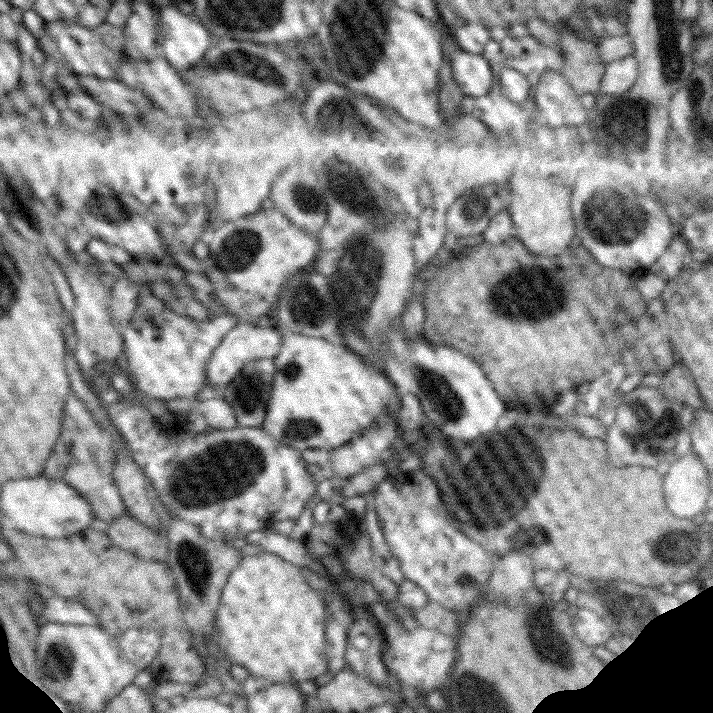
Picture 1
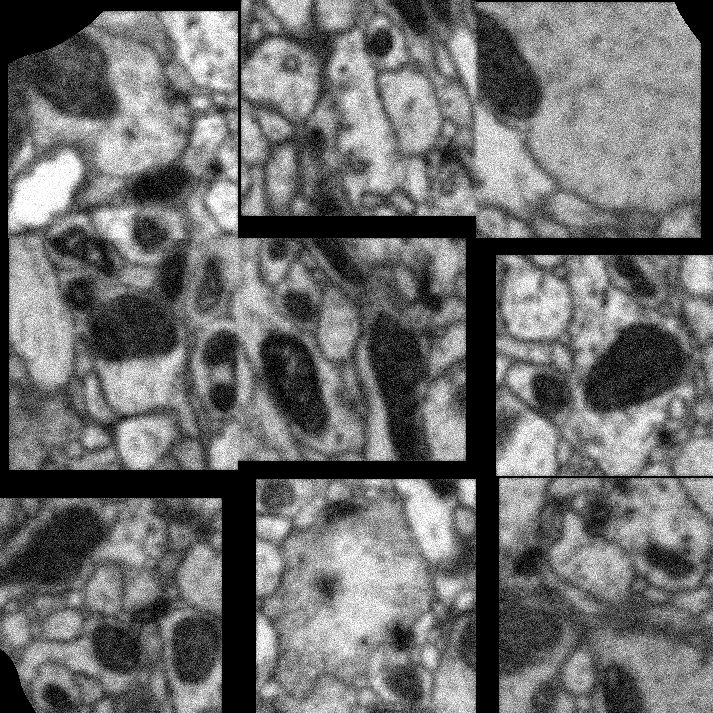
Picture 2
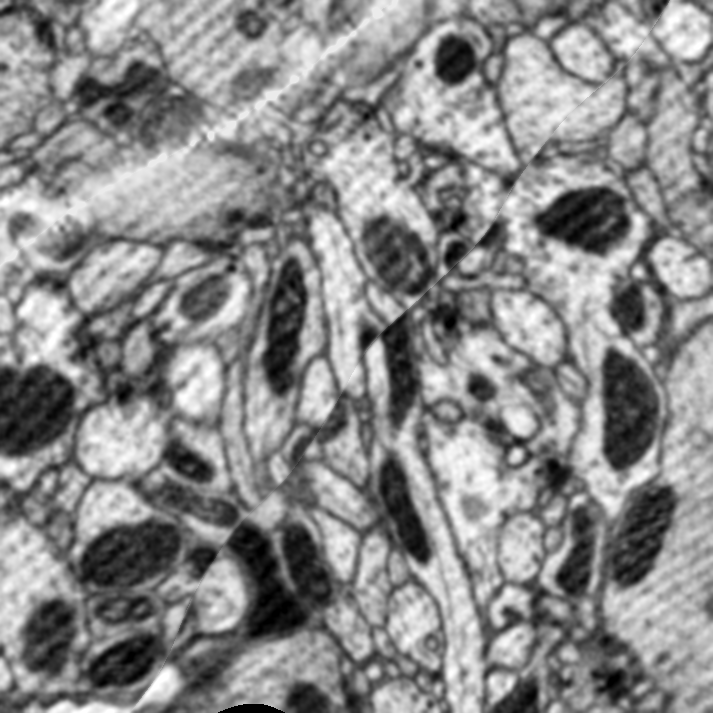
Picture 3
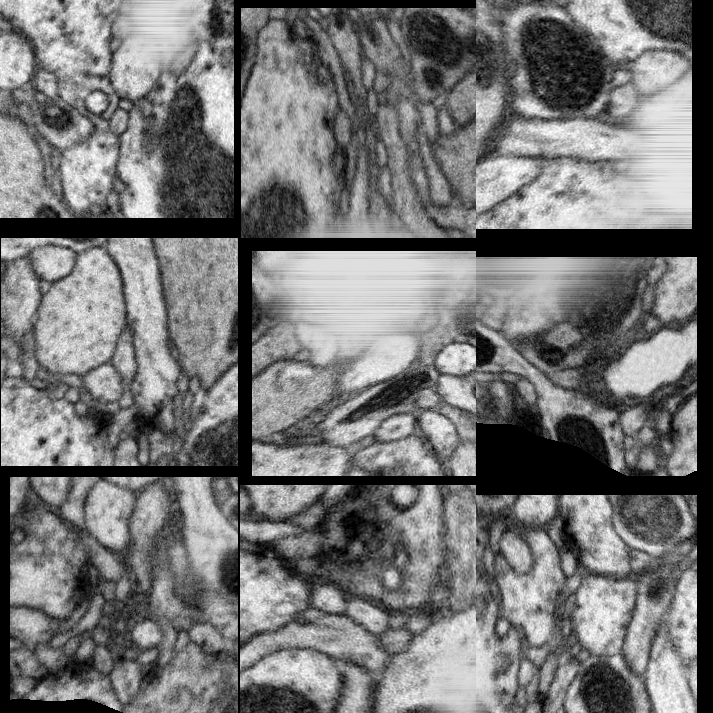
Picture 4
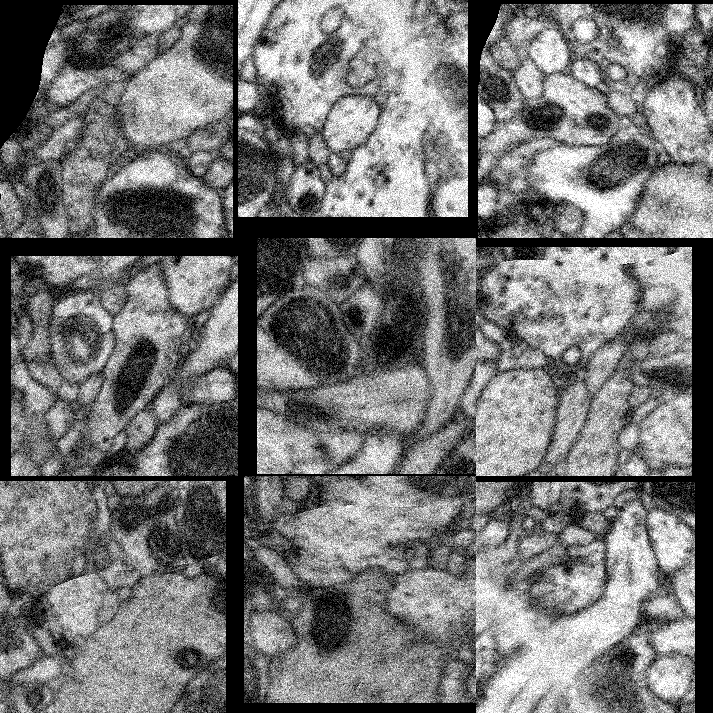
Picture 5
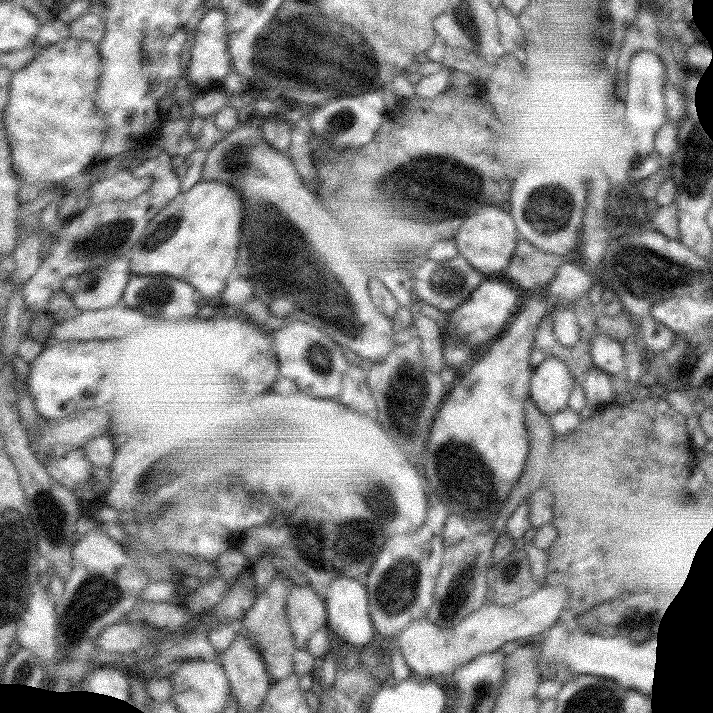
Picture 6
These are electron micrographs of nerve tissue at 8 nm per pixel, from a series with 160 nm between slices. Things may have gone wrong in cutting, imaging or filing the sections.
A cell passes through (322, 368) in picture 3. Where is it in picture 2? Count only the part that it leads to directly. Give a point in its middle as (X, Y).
(339, 327)

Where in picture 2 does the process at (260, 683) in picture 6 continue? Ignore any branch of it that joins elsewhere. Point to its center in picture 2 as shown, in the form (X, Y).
(280, 130)

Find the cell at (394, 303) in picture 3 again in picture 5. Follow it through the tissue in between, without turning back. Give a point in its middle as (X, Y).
(220, 384)

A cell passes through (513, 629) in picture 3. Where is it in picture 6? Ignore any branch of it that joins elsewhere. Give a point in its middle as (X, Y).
(202, 693)

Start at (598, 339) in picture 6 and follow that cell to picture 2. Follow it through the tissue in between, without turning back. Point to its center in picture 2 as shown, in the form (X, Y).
(103, 591)

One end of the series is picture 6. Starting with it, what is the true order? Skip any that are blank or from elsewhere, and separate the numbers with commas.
6, 1, 2, 3, 5, 4

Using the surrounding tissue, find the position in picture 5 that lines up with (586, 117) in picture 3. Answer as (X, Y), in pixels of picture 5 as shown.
(535, 404)

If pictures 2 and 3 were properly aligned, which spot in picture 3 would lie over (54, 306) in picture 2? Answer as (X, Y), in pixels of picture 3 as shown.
(63, 616)

